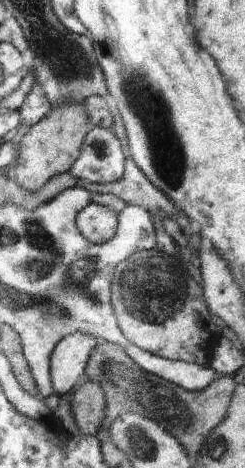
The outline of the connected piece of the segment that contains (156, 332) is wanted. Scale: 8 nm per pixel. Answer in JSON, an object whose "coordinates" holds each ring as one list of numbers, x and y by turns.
{"coordinates":[[155,247,152,250,139,250,125,258,117,264,113,272,111,303,119,329,132,344,170,360,183,360,200,366,209,365,213,349,221,338,222,329,215,325,202,286,191,278,179,255,170,256]]}

